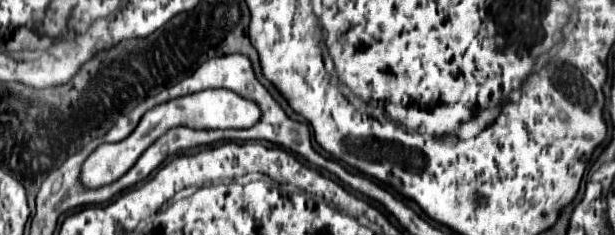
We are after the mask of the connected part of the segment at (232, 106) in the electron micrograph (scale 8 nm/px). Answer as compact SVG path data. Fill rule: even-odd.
M216 88L216 90L202 90L202 92L194 92L182 98L174 98L170 102L158 104L152 110L148 110L144 114L144 118L140 120L140 124L136 126L136 130L122 142L114 142L114 144L100 144L84 162L82 166L82 184L86 188L100 188L106 186L114 180L118 180L120 176L124 176L124 172L128 168L134 166L134 162L140 158L140 154L154 144L162 134L166 134L172 128L178 126L188 126L188 128L198 128L198 130L226 130L226 128L250 128L260 120L258 114L258 106L250 100L242 100L242 96L238 96L236 92L230 92L226 88Z

